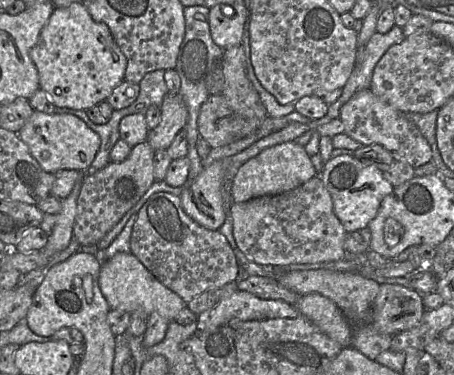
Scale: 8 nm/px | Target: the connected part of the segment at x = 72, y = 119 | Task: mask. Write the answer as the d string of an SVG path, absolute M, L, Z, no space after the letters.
M34 110L17 134L39 165L52 174L64 169L86 171L101 144L100 136L82 119L72 114L47 114Z

